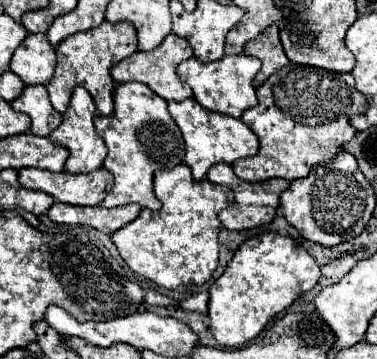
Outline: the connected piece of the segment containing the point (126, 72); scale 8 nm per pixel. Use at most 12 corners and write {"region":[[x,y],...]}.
{"region":[[168,34],[158,48],[112,68],[116,84],[142,82],[164,100],[192,98],[176,66],[190,44]]}

